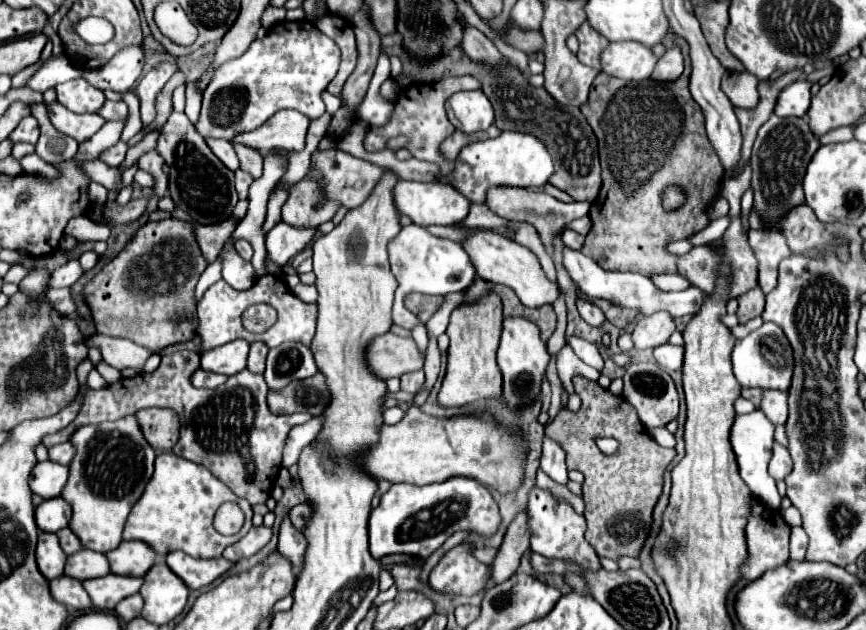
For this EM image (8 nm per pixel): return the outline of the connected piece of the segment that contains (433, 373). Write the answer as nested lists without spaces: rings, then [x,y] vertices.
[[[429,340],[429,346],[427,346],[427,358],[425,358],[425,384],[419,392],[425,392],[425,390],[431,390],[437,376],[439,376],[439,364],[441,364],[441,356],[439,356],[439,350],[437,350],[437,340]]]

